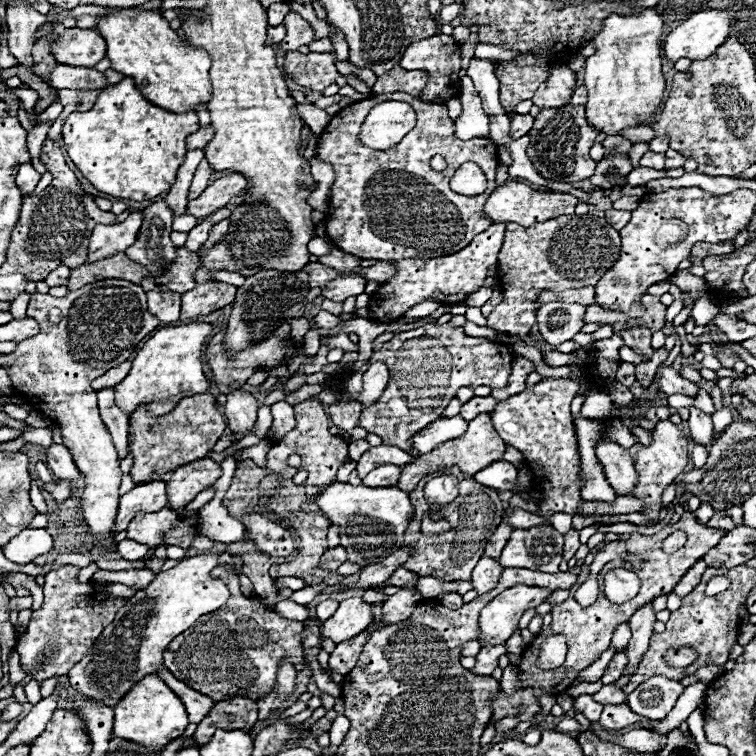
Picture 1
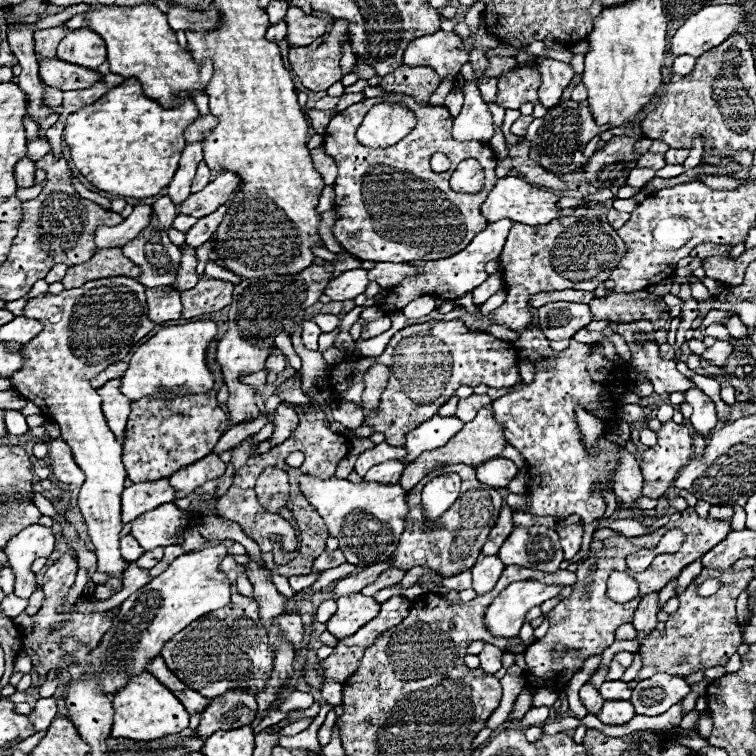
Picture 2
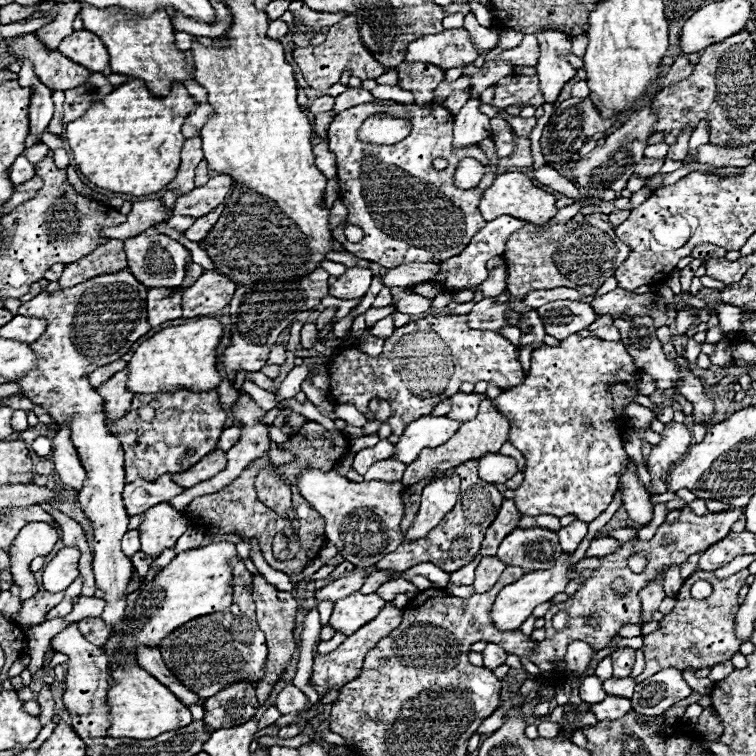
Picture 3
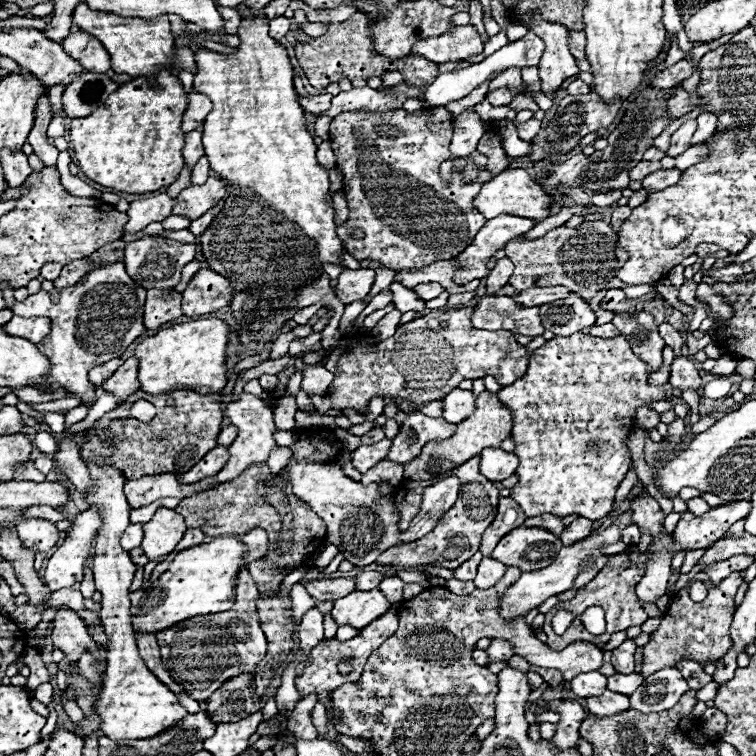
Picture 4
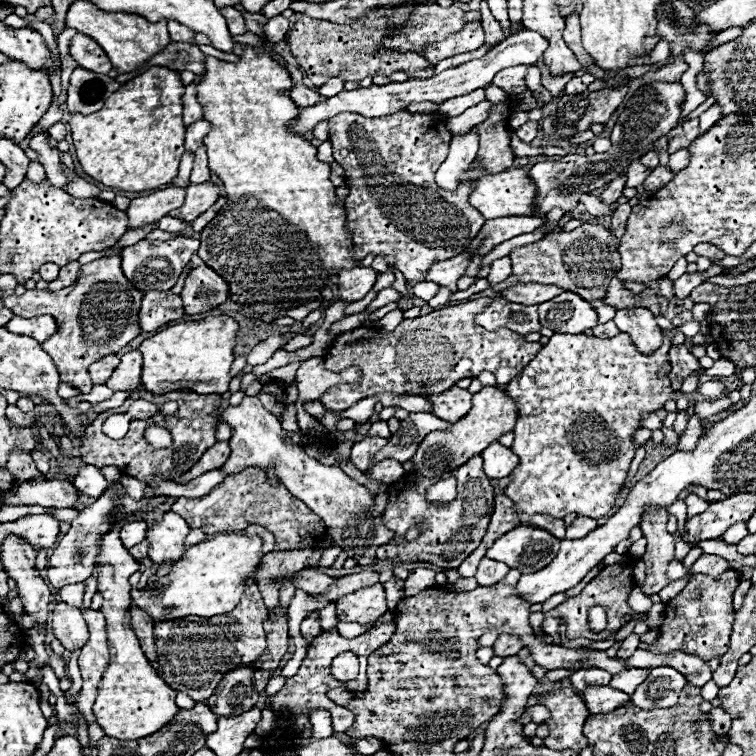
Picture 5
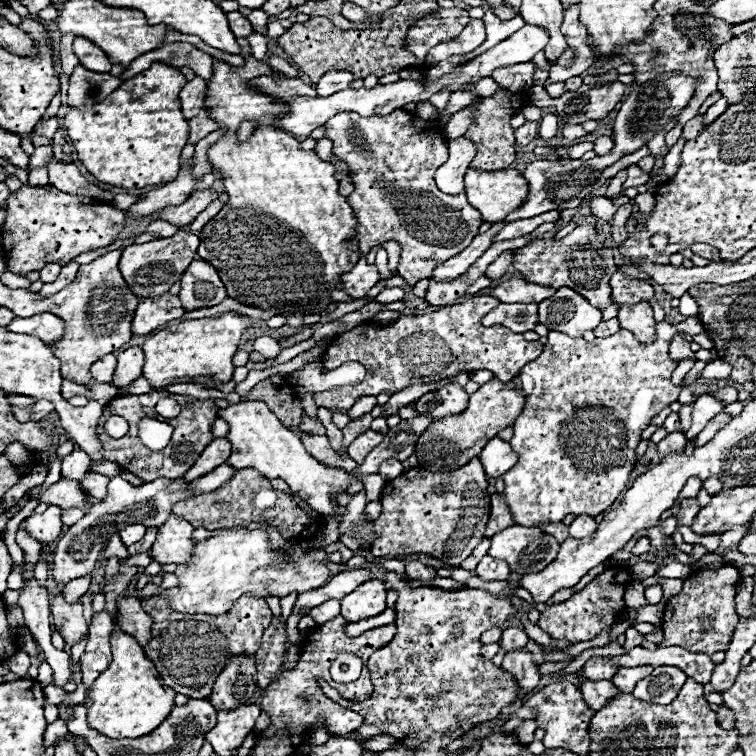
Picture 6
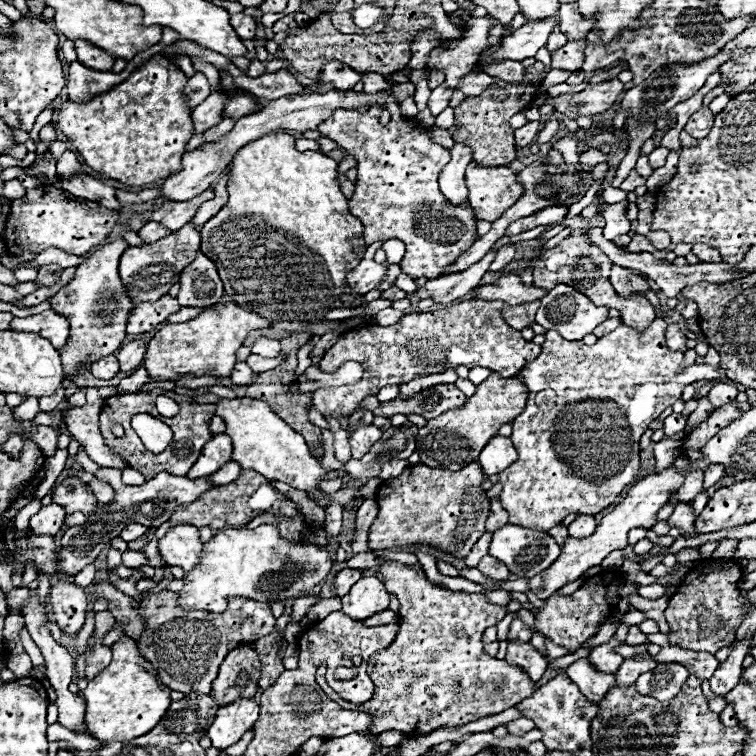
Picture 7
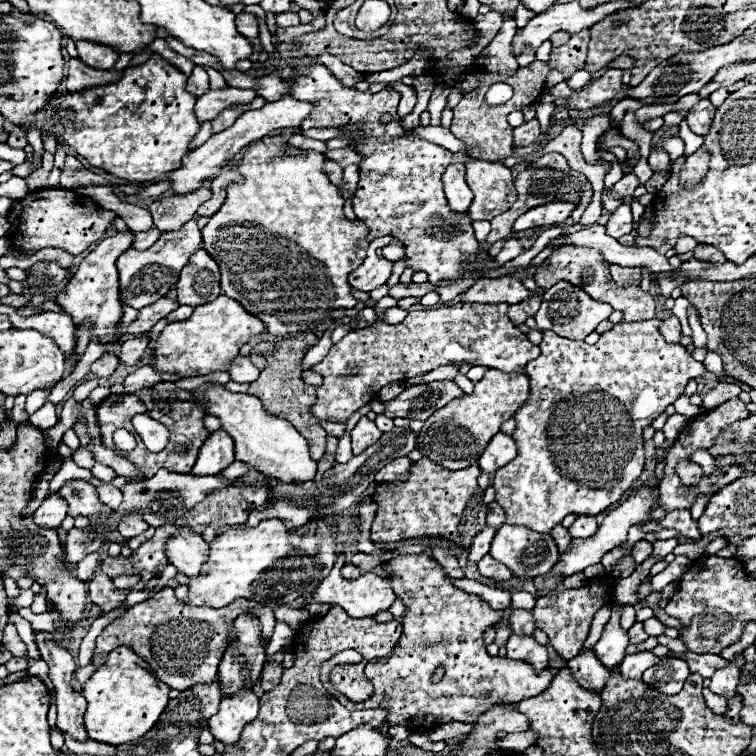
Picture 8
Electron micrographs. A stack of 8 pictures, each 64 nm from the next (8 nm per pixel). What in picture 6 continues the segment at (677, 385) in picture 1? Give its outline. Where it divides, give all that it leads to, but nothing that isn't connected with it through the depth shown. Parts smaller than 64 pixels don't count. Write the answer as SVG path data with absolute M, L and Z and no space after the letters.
M619 304L617 319L621 328L630 330L642 344L656 340L656 322L652 318L652 306L642 304Z

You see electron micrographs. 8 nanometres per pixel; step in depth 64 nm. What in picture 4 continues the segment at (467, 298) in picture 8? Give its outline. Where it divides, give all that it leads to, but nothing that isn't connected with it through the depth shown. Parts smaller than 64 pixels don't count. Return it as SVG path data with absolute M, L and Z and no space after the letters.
M550 286L550 288L528 288L516 296L512 296L516 302L520 302L526 308L548 304L552 300L560 300L560 296L572 296L572 292L564 286Z

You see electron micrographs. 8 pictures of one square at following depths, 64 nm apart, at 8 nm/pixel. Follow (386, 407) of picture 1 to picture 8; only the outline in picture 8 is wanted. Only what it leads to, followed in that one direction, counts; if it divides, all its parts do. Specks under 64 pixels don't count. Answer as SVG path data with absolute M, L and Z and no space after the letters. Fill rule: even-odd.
M454 304L454 306L442 306L442 308L420 308L408 312L404 322L400 324L384 324L374 322L368 328L352 330L348 332L340 342L336 342L326 358L312 366L314 372L328 374L324 376L324 384L316 390L316 404L312 406L312 414L320 420L338 420L346 422L358 408L362 408L366 402L370 402L376 392L390 384L390 382L402 382L410 380L414 376L420 376L424 372L436 370L442 364L472 364L472 366L486 366L486 368L500 368L502 372L522 372L528 360L534 360L540 356L540 348L532 346L532 342L522 334L506 316L508 304ZM346 364L356 364L360 368L358 376L342 378L338 374L344 374Z

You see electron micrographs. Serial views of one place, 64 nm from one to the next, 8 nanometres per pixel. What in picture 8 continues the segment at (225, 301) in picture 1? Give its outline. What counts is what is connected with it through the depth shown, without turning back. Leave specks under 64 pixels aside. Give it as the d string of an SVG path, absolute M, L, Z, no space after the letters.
M198 250L182 268L176 290L178 302L186 306L200 306L216 300L222 294L218 264L204 250Z

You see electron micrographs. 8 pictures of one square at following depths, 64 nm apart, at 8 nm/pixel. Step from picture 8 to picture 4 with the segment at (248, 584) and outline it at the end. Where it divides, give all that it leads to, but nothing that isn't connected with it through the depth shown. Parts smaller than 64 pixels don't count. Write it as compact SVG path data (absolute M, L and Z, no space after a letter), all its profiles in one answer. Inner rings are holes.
M218 536L208 544L200 544L176 554L168 570L160 574L148 590L130 592L130 614L134 634L158 634L168 626L174 626L192 616L206 616L226 612L234 604L236 574L244 560L244 544L232 536ZM338 578L338 580L314 580L314 582L306 584L306 590L316 600L338 600L340 596L354 590L354 582L344 580L344 578ZM164 596L164 598L162 598Z

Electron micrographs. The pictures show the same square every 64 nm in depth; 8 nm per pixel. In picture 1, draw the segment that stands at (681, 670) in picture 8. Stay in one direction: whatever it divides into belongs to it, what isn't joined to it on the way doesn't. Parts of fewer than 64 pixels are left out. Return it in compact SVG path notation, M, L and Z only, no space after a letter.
M652 676L642 682L632 694L628 694L626 704L632 712L646 716L650 720L662 720L676 704L684 691L680 682L668 680L664 676Z

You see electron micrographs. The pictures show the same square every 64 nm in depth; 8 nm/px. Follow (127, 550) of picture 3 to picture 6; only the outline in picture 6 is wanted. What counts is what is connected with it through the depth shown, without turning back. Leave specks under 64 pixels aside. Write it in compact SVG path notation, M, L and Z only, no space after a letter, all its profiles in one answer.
M130 524L130 526L126 526L126 528L120 532L120 538L122 538L122 542L124 542L126 546L130 546L130 544L140 542L144 534L146 534L146 526L144 526L144 524Z

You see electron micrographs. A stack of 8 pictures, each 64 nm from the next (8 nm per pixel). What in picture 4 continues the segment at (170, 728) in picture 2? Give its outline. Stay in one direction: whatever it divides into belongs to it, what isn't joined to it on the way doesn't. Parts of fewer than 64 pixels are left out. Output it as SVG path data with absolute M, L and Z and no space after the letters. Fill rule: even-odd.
M110 264L110 266L102 266L92 270L84 280L80 280L80 284L72 286L72 288L54 288L50 292L40 290L38 294L30 294L28 300L24 302L16 302L12 306L12 312L18 316L48 316L52 320L52 330L50 334L36 344L36 348L40 348L40 352L44 352L44 356L48 356L48 362L52 364L52 372L48 372L48 380L44 380L40 384L40 392L56 392L60 388L64 388L68 392L68 396L78 396L80 404L84 406L92 406L92 398L96 396L96 388L94 384L88 382L88 372L98 366L100 362L108 362L112 358L122 356L122 352L138 338L146 332L144 328L144 296L146 290L140 288L134 280L130 280L130 276L124 270L124 264ZM82 430L74 434L74 440L80 444L80 454L82 460L88 464L90 472L92 472L92 490L88 494L84 494L84 502L88 504L88 508L100 508L100 518L102 518L102 526L100 532L96 534L94 540L94 582L96 582L96 590L102 592L102 610L100 610L100 620L106 628L108 634L108 668L106 668L106 676L104 676L104 688L102 694L98 698L96 710L102 718L100 722L100 730L104 732L104 736L112 738L112 740L122 740L122 738L134 738L134 740L142 740L142 738L152 738L172 726L176 726L176 722L184 720L184 716L188 714L180 704L178 698L172 690L168 690L168 686L164 686L142 662L142 658L138 656L138 648L136 648L136 640L132 638L132 624L130 624L130 584L132 578L136 574L136 566L130 560L130 554L124 552L120 548L120 536L124 534L124 528L130 524L128 520L128 504L124 498L124 482L126 478L122 476L122 470L118 470L116 466L110 464L96 464L94 458L96 456L112 456L112 444L102 442L100 434L88 434L90 430Z

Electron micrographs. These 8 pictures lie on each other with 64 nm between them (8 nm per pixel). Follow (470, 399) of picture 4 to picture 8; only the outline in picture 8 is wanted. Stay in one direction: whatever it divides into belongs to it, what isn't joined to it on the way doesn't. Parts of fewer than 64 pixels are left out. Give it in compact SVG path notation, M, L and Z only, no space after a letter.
M450 380L410 386L394 400L384 402L384 416L426 420L428 416L432 416L432 412L444 408L444 404L460 396L464 396L464 392Z

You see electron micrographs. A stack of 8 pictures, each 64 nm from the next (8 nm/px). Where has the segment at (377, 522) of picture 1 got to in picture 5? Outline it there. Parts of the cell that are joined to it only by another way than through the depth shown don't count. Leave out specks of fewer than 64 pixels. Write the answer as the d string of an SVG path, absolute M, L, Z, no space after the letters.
M244 396L242 404L228 406L222 416L222 422L230 424L234 428L230 438L230 458L224 464L224 474L232 476L236 472L242 472L248 466L260 466L270 468L272 462L276 462L276 476L286 488L302 500L312 512L316 512L332 536L334 544L346 550L348 558L358 560L360 566L368 566L376 558L376 548L388 544L392 540L394 532L384 528L380 524L382 514L370 514L370 506L374 506L374 494L358 482L354 482L348 474L342 472L338 466L324 466L318 460L304 454L304 450L298 444L286 444L284 434L278 418L268 412L262 402L256 396Z

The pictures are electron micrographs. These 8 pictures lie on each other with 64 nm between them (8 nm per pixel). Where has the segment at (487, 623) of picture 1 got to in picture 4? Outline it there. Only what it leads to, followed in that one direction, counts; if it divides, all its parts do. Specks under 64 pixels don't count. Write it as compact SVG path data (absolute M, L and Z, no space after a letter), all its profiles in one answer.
M626 510L626 512L624 512L612 526L608 526L604 532L594 532L594 534L588 536L586 540L580 540L580 542L576 542L576 544L572 544L572 546L564 546L564 548L558 552L556 560L554 560L548 568L534 570L534 572L524 572L524 574L518 578L518 582L514 582L512 586L508 586L506 592L502 594L502 598L500 598L500 608L498 608L500 616L504 616L504 620L514 620L516 616L526 616L530 610L534 610L536 606L540 606L540 604L542 604L544 600L548 600L550 596L558 596L560 592L570 590L574 578L576 578L578 572L580 572L580 562L586 560L586 558L592 558L592 556L600 556L600 546L602 546L604 542L610 542L610 544L612 544L612 542L618 542L618 540L620 540L620 532L622 532L626 526L630 526L630 524L634 524L634 522L632 522L632 514L630 514L630 510Z

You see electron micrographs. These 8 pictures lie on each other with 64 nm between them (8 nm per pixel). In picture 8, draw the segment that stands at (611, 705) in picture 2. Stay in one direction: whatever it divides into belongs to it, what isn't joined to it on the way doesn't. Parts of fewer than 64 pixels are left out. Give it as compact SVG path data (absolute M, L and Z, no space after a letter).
M592 650L568 660L566 666L570 668L572 676L576 676L580 686L594 690L594 692L600 692L600 688L604 688L604 684L608 682L608 676L610 676L610 670L606 670L598 662L598 658L594 656Z

